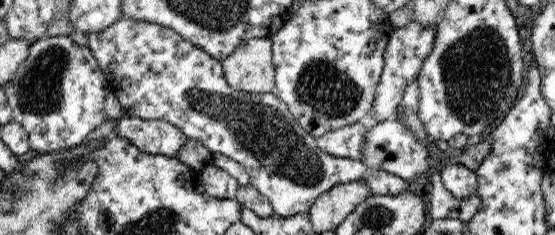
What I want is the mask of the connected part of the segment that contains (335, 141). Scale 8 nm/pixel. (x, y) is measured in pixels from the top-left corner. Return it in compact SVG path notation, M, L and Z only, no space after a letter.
M359 122L334 129L316 138L318 148L333 157L361 162L364 159L366 133L370 129L365 125L360 125Z

